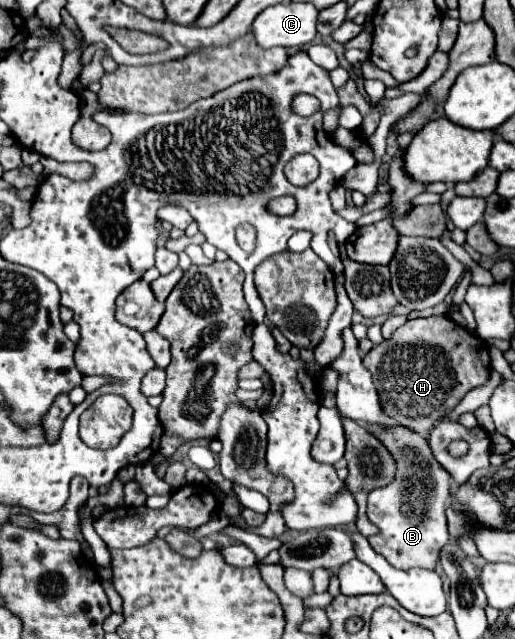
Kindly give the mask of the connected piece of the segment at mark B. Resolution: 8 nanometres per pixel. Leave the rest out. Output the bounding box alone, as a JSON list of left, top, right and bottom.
[364,424,452,570]

